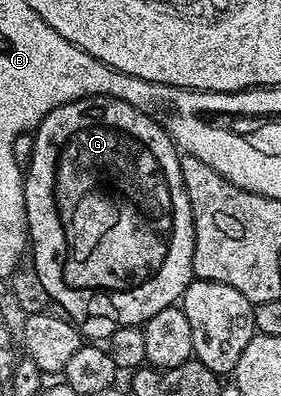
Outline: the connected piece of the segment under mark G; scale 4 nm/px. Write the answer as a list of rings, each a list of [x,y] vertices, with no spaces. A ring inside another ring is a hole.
[[[92,96],[50,110],[48,116],[44,116],[42,123],[33,131],[32,156],[30,163],[24,168],[22,179],[28,246],[32,251],[36,276],[40,276],[40,284],[44,284],[44,292],[48,292],[51,303],[55,307],[59,306],[57,309],[77,326],[83,339],[86,340],[108,340],[112,336],[112,332],[116,332],[120,328],[142,326],[152,316],[156,316],[156,312],[175,305],[192,281],[194,213],[190,210],[186,185],[182,179],[180,151],[165,125],[161,121],[154,121],[158,120],[147,114],[145,110],[128,104],[124,100],[108,96]]]

